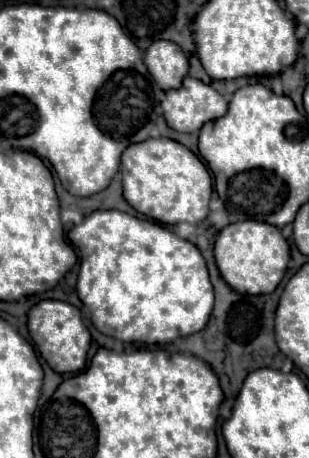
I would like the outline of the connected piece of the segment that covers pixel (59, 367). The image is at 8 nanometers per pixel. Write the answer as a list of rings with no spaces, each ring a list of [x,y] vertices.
[[[52,299],[40,301],[28,313],[28,331],[30,331],[32,341],[38,347],[40,355],[56,373],[74,373],[74,371],[82,371],[86,367],[90,333],[84,327],[82,315],[74,305],[64,303],[64,301],[52,301]]]

